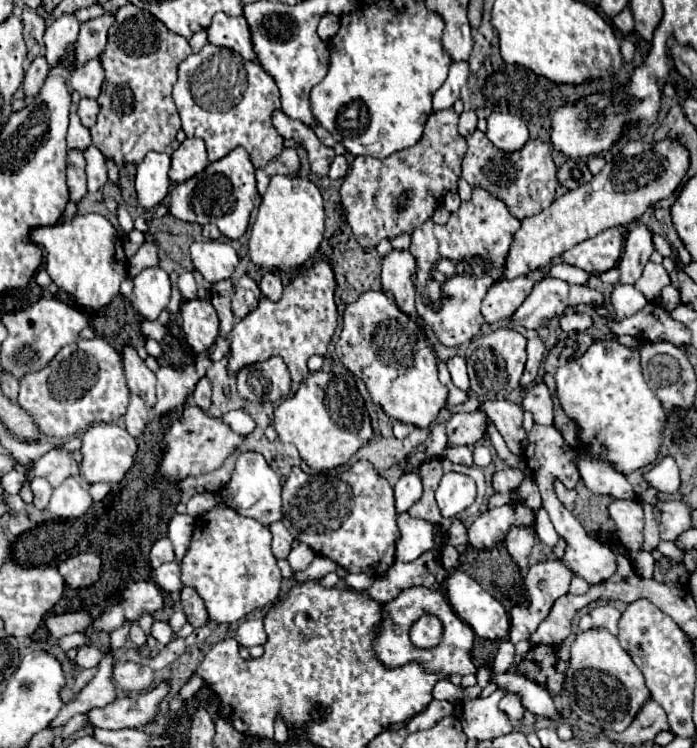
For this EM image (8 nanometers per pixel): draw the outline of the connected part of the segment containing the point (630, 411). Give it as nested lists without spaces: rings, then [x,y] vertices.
[[[599,340],[581,358],[561,366],[555,380],[561,408],[579,424],[583,450],[609,460],[623,474],[655,462],[665,428],[665,408],[643,378],[637,350]]]

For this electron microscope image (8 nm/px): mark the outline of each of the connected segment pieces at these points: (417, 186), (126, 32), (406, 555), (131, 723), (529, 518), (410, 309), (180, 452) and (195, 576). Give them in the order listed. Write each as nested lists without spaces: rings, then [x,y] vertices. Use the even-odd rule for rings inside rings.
[[[453,108],[433,112],[425,124],[423,138],[415,146],[399,150],[383,160],[367,156],[355,158],[355,162],[349,168],[349,174],[343,178],[341,184],[341,204],[347,212],[347,222],[353,230],[353,236],[363,248],[377,246],[383,238],[393,240],[403,232],[413,232],[425,220],[429,220],[433,212],[443,204],[445,192],[457,190],[457,180],[461,176],[461,160],[467,150],[465,138],[457,132],[457,118],[459,116],[453,112]]]
[[[127,4],[115,12],[117,22],[109,30],[109,42],[101,54],[101,64],[105,68],[105,82],[101,88],[101,94],[97,98],[101,112],[97,118],[97,124],[91,128],[93,144],[109,158],[113,158],[119,166],[123,164],[139,164],[147,152],[165,152],[171,154],[175,134],[181,130],[181,120],[177,114],[177,108],[171,100],[173,84],[177,82],[177,68],[179,62],[183,62],[193,50],[189,42],[179,36],[171,34],[163,22],[159,22],[153,14],[147,14],[145,10],[139,10],[133,4]]]
[[[403,512],[397,518],[397,526],[401,532],[397,540],[397,560],[411,562],[419,558],[423,552],[441,546],[443,534],[437,524],[431,524],[419,518],[411,518],[407,512]]]
[[[163,680],[157,688],[141,692],[137,696],[123,696],[105,708],[93,708],[87,716],[89,722],[97,728],[119,730],[119,728],[141,728],[147,724],[155,724],[161,702],[169,694],[169,680]]]
[[[513,502],[501,508],[491,508],[483,512],[469,526],[469,542],[499,542],[505,538],[509,526],[513,524],[533,524],[535,514],[529,506]]]
[[[391,250],[383,258],[381,284],[387,292],[393,292],[397,306],[417,320],[415,312],[415,268],[417,262],[409,250]]]
[[[187,406],[181,418],[173,422],[171,428],[167,430],[163,442],[165,442],[165,454],[159,464],[159,472],[167,480],[183,480],[187,476],[197,476],[217,470],[227,460],[227,456],[231,456],[235,448],[243,444],[243,436],[233,432],[219,418],[207,416],[201,408]]]
[[[217,506],[215,510],[209,510],[207,514],[199,516],[195,520],[195,530],[191,536],[191,544],[187,548],[187,554],[181,560],[181,582],[185,586],[191,586],[197,590],[197,594],[203,598],[209,620],[217,624],[231,624],[241,618],[245,618],[249,612],[263,608],[267,604],[273,604],[279,596],[281,586],[281,572],[277,566],[277,558],[271,552],[271,532],[267,526],[263,526],[255,518],[247,518],[231,510],[231,506]]]

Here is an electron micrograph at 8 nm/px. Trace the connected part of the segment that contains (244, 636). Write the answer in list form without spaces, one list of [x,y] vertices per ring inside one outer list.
[[[247,618],[239,624],[237,632],[235,632],[235,640],[239,646],[251,648],[251,646],[259,646],[267,642],[267,634],[263,628],[263,620],[261,618]]]

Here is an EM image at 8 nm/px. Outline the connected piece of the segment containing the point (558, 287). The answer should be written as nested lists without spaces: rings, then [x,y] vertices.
[[[545,278],[545,280],[541,280],[541,282],[535,284],[533,292],[531,292],[531,294],[525,298],[525,302],[517,308],[517,312],[513,314],[513,322],[521,324],[521,326],[525,326],[525,328],[537,330],[537,328],[541,328],[543,324],[547,324],[551,318],[563,316],[565,308],[569,308],[569,306],[579,306],[579,304],[589,304],[589,306],[593,306],[593,308],[597,310],[597,314],[607,320],[607,324],[609,324],[611,320],[617,320],[617,318],[611,314],[605,296],[603,296],[599,290],[591,290],[591,288],[587,288],[587,286],[577,286],[577,284],[569,284],[569,282],[555,280],[555,278]]]

